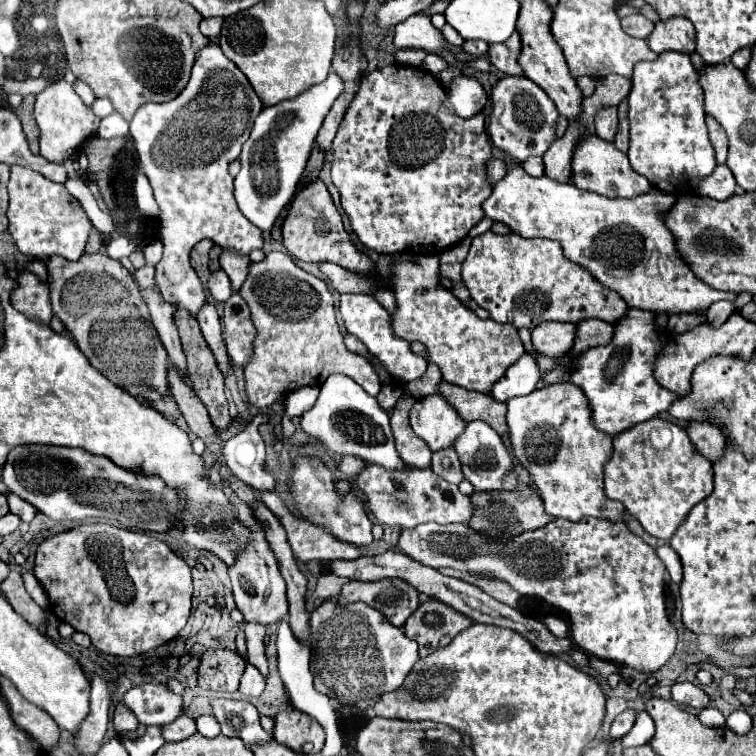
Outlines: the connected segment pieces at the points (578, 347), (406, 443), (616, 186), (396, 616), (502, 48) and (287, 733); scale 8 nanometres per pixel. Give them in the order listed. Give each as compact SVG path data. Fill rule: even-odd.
M588 319L588 321L580 321L576 327L578 327L578 335L572 349L576 353L580 353L582 349L596 347L596 345L608 345L614 335L614 325L608 325L606 321Z
M404 395L402 399L398 399L396 409L390 417L390 425L392 425L396 449L402 457L402 461L406 465L422 469L422 467L430 467L430 449L428 449L428 445L424 445L424 441L420 441L412 433L412 427L408 423L408 411L412 405L414 405L414 397L410 397L410 395Z
M584 129L584 135L578 139L578 145L574 147L572 155L572 181L582 191L592 191L604 197L636 197L640 193L646 193L650 189L650 183L646 177L636 173L628 161L628 155L618 151L614 143L608 143L600 139L598 135L588 135Z
M382 579L382 581L348 581L342 587L340 605L364 601L378 609L392 625L402 627L404 621L418 607L418 593L400 579Z
M514 31L508 41L490 45L488 55L490 55L492 65L496 65L496 69L500 69L504 75L524 75L518 63L520 49L522 49L522 41L520 41L518 31Z
M298 709L280 711L276 717L274 739L296 753L316 755L324 747L324 729L322 725Z

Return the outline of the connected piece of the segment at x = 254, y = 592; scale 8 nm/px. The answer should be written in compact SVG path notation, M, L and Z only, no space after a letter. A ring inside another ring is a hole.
M224 487L224 493L226 493L226 497L230 499L230 505L236 509L236 517L238 517L244 525L248 525L248 527L252 529L252 535L248 537L248 547L246 547L246 551L238 553L234 567L228 569L230 579L232 579L232 589L234 589L236 605L238 605L238 609L242 611L246 623L254 621L254 623L262 623L262 625L266 625L266 627L268 627L268 625L274 625L274 623L278 623L282 617L288 615L286 581L284 581L284 577L282 577L282 573L280 573L280 569L278 569L276 557L274 557L274 553L270 551L270 545L268 545L268 541L266 541L266 537L264 537L264 531L262 531L260 523L256 521L252 509L250 509L244 501L240 501L232 489Z

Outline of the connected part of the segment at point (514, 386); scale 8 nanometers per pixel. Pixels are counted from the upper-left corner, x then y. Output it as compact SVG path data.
M524 353L520 357L520 361L516 361L492 387L490 397L496 401L508 401L512 397L520 397L520 395L528 395L536 389L536 383L540 379L540 369L536 365L536 359L528 353Z

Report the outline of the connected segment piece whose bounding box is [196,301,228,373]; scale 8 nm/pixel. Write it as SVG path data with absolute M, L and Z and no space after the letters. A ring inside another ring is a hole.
M206 301L206 303L202 305L202 309L198 311L196 319L198 319L198 323L200 323L200 329L202 329L208 345L210 345L210 349L212 349L214 355L216 355L216 361L218 361L218 365L220 365L220 371L226 373L226 369L228 369L228 353L226 353L226 347L224 347L224 343L222 343L220 315L218 315L216 307L214 307L210 301Z

